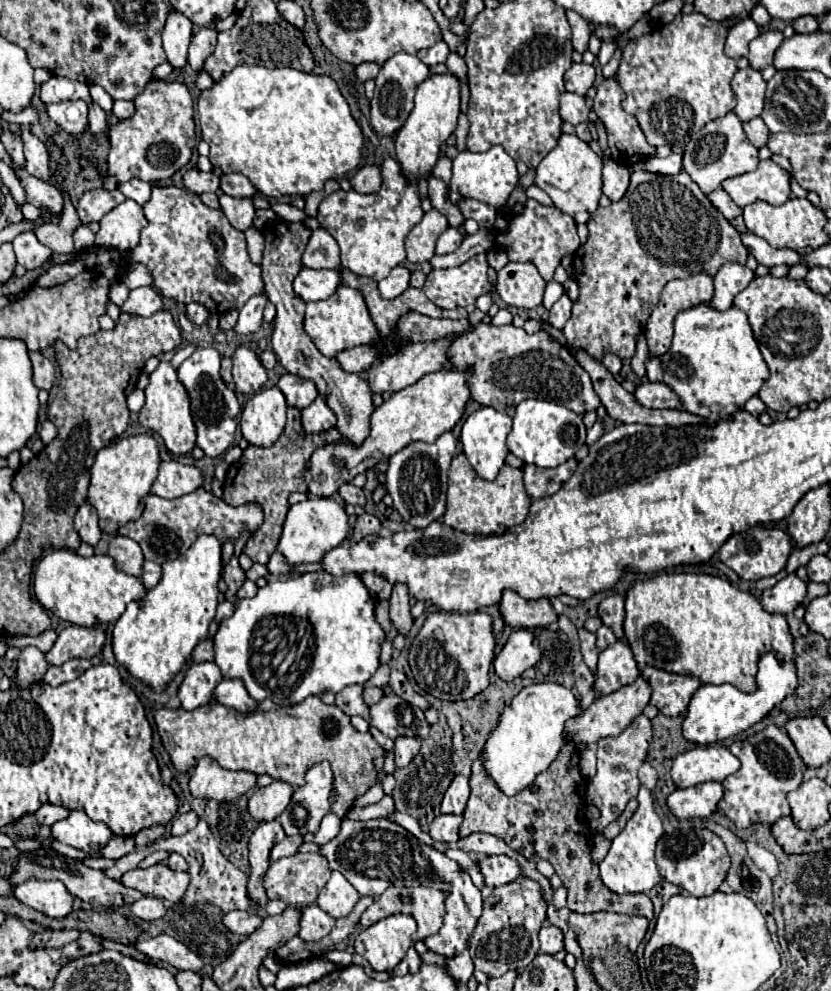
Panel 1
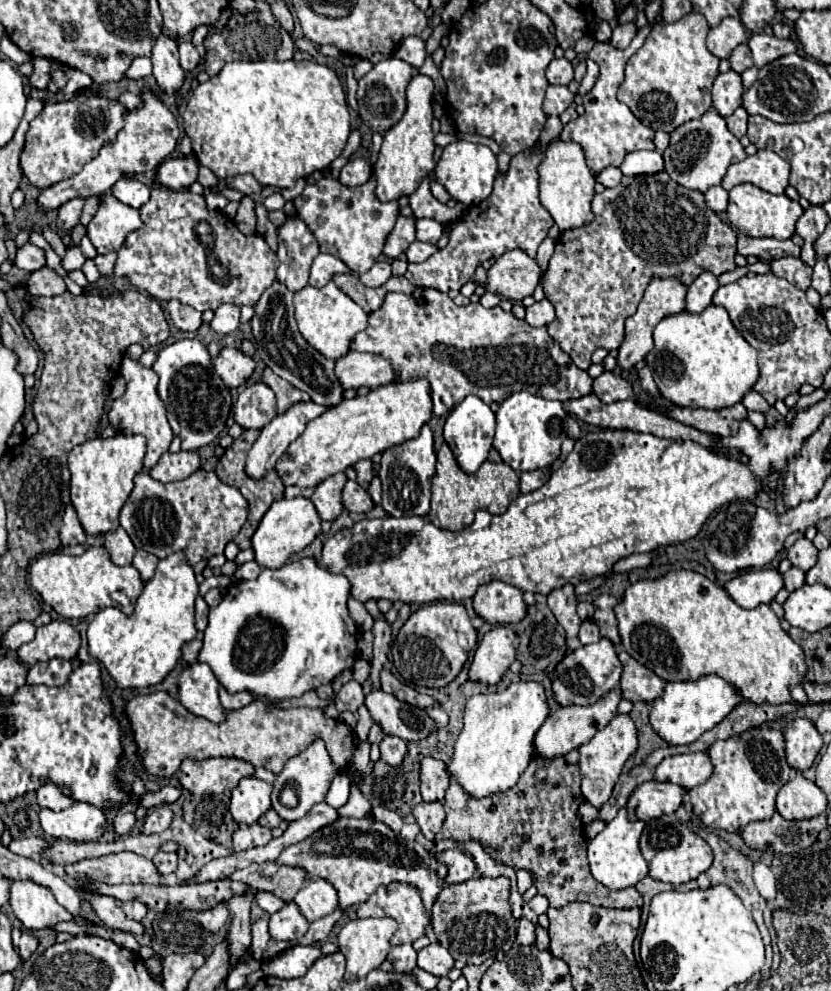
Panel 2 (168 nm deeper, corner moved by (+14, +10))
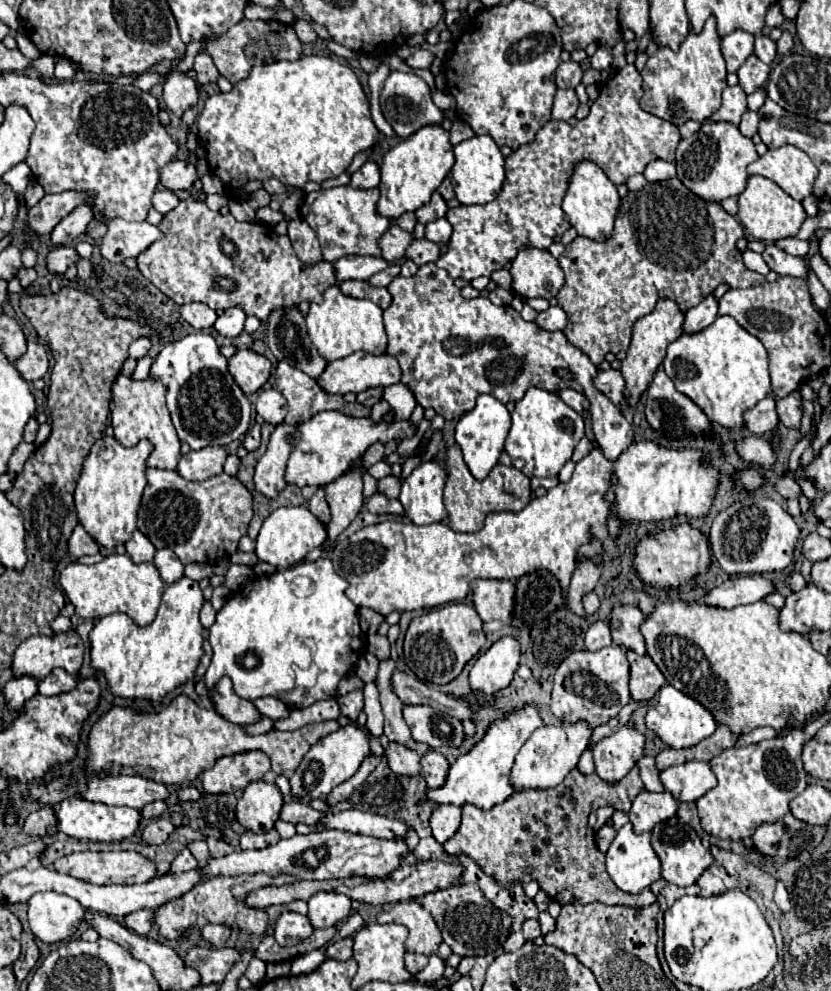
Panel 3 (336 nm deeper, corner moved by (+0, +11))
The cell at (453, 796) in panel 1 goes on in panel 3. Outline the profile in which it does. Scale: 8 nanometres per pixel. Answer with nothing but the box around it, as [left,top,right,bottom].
[420,750,448,788]

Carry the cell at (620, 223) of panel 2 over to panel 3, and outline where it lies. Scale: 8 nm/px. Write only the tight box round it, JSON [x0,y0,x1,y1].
[558,178,766,366]

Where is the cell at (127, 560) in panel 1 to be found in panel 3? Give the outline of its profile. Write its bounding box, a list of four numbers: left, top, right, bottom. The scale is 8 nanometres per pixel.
[126,530,156,564]

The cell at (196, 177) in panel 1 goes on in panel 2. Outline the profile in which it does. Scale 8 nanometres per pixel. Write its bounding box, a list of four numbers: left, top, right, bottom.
[156,157,198,191]

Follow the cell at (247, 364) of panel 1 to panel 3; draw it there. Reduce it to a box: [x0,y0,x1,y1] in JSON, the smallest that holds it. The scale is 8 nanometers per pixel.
[228,350,272,396]

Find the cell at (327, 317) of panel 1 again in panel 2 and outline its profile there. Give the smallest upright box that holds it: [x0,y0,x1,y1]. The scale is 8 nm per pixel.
[294,281,368,359]

